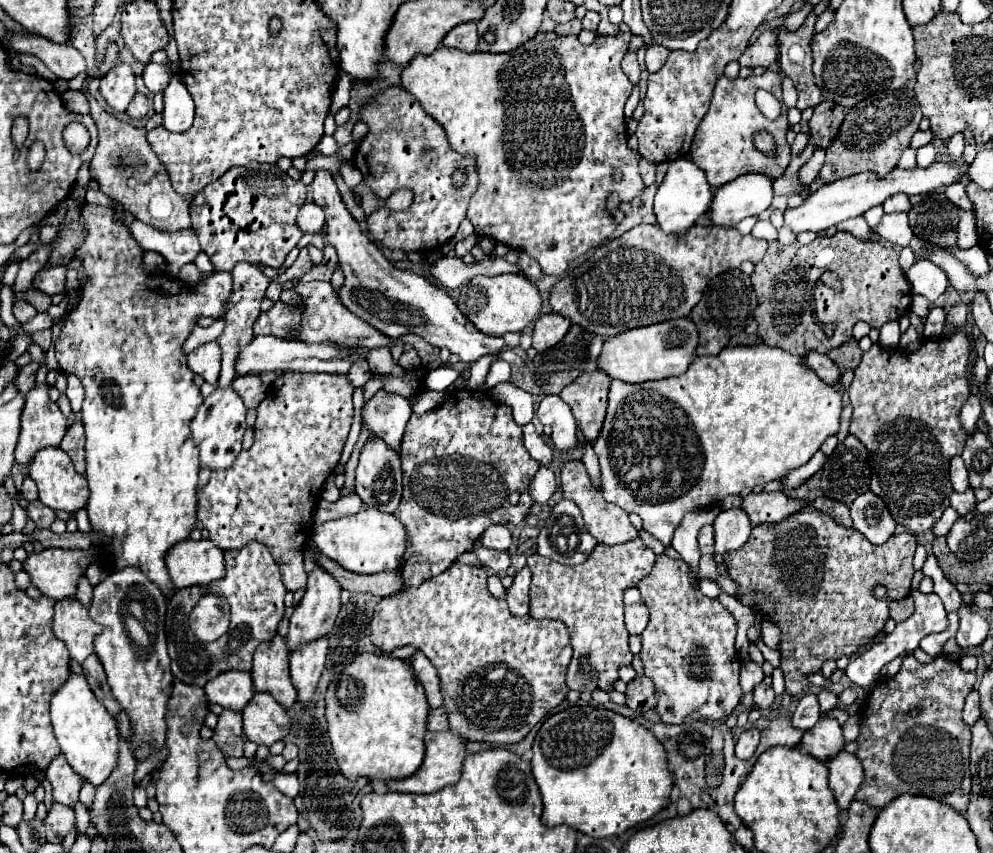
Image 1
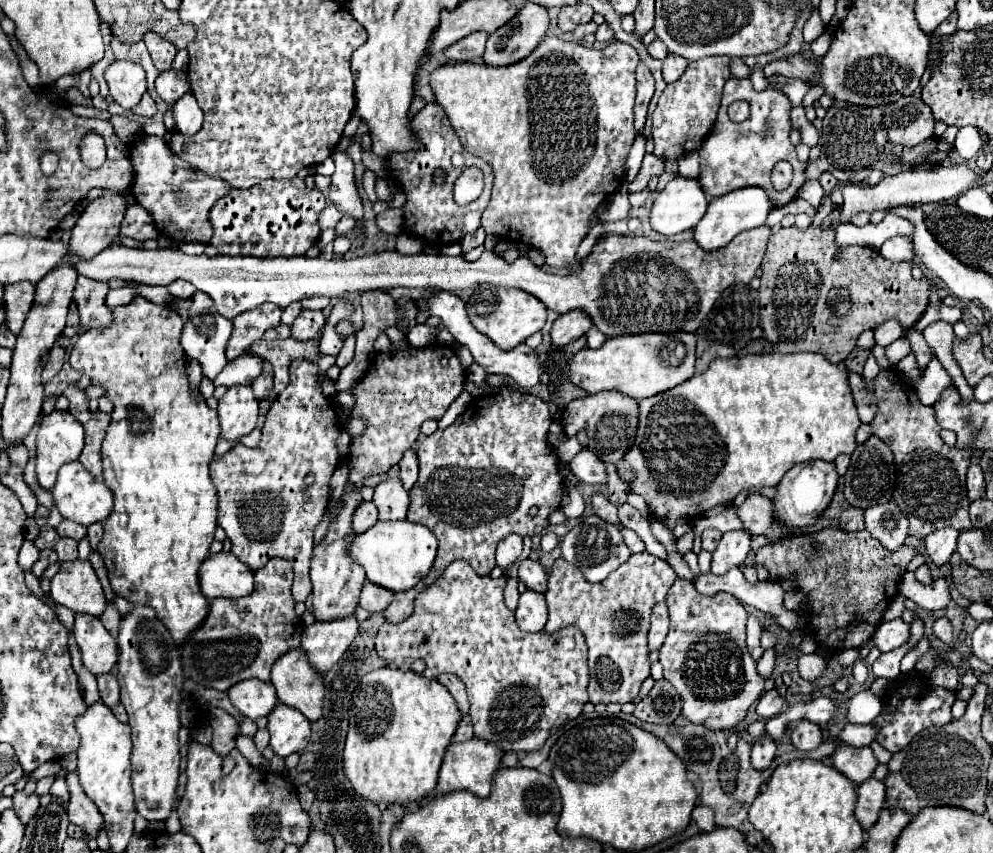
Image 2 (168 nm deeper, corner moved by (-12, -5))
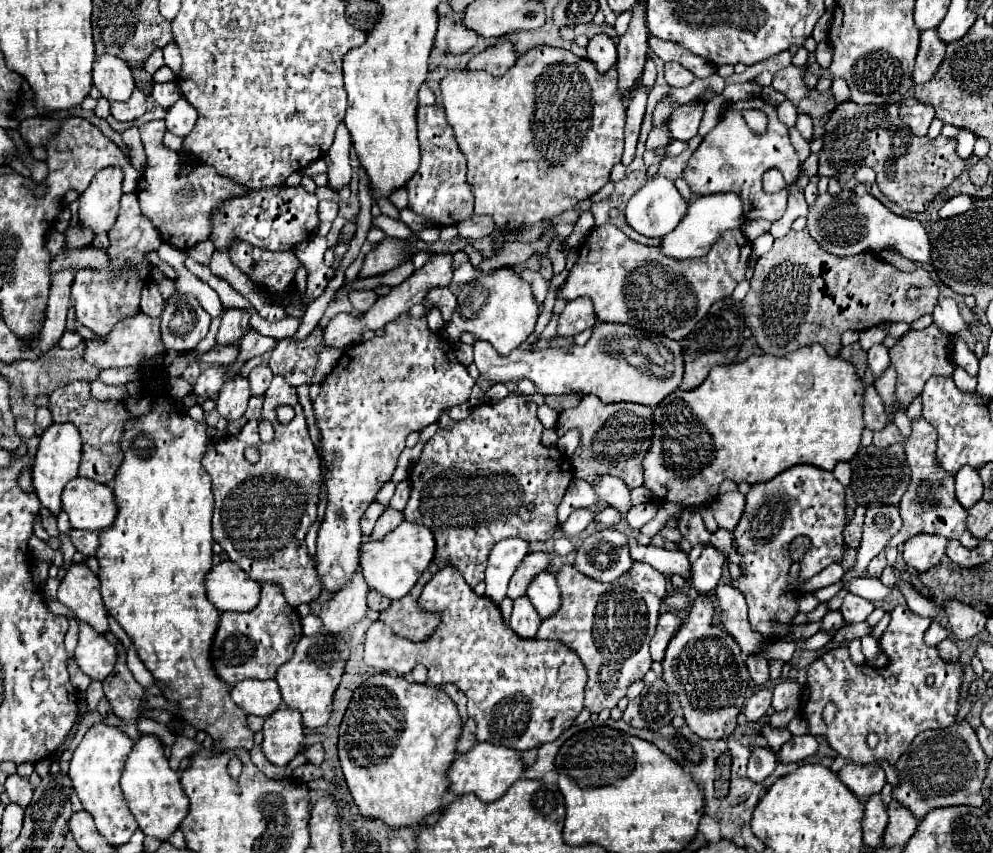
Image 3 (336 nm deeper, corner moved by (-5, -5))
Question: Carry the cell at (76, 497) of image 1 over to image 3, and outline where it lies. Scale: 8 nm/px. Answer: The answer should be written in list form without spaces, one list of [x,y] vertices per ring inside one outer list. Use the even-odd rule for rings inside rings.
[[[86,478],[68,482],[62,494],[62,506],[72,528],[88,532],[98,532],[112,526],[118,514],[112,488]]]

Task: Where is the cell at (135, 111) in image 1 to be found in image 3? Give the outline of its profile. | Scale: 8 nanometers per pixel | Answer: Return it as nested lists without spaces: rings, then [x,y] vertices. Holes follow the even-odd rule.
[[[136,88],[126,102],[112,102],[110,112],[120,122],[132,122],[146,112],[146,96]]]

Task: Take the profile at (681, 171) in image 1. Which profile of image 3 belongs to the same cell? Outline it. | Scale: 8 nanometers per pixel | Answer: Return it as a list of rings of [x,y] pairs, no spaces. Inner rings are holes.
[[[654,176],[652,180],[648,180],[626,204],[624,216],[626,222],[642,236],[650,236],[650,238],[662,238],[668,232],[672,232],[678,222],[684,218],[688,208],[688,202],[680,196],[680,192],[676,190],[674,182],[664,178],[664,176]]]

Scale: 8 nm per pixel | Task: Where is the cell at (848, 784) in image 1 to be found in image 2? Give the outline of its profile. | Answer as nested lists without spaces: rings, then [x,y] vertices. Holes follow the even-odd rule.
[[[869,778],[857,786],[855,818],[859,820],[863,830],[869,830],[869,826],[873,826],[879,810],[883,808],[883,800],[885,800],[885,784],[881,780]]]

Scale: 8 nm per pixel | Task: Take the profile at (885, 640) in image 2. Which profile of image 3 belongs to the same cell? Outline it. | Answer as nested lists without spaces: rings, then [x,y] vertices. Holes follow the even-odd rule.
[[[906,604],[896,606],[892,610],[892,622],[880,638],[880,650],[888,658],[888,664],[880,670],[866,664],[854,664],[846,646],[828,650],[814,660],[808,668],[800,698],[800,714],[808,722],[808,734],[824,736],[840,756],[856,764],[866,766],[886,760],[890,766],[896,766],[898,758],[908,750],[920,728],[952,726],[958,714],[964,666],[962,662],[942,660],[938,648],[924,642],[924,632],[930,622],[930,618],[914,614]],[[928,676],[934,678],[932,684],[928,684]],[[828,702],[836,704],[836,714],[830,724],[822,718]],[[870,732],[880,738],[876,748],[868,748],[866,744],[866,736]]]

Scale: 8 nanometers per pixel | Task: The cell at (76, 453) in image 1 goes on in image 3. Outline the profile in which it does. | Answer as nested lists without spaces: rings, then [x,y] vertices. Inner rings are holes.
[[[78,380],[68,386],[62,386],[50,394],[48,410],[52,414],[54,422],[72,422],[82,436],[82,464],[80,464],[80,476],[90,478],[100,484],[108,484],[114,480],[114,474],[118,472],[122,464],[122,448],[120,440],[126,430],[126,422],[132,414],[124,408],[118,400],[96,400],[90,394],[90,380]]]

